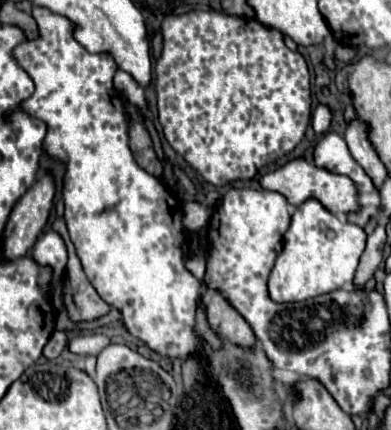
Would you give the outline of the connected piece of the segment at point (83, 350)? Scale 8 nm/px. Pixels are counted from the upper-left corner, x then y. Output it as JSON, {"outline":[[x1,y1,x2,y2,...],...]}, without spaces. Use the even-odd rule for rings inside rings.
{"outline":[[78,335,70,341,70,351,80,355,98,355,104,347,110,345,110,339,106,335]]}

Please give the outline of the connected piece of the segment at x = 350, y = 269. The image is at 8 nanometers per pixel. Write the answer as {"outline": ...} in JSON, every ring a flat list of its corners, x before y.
{"outline":[[316,199,298,205,292,223,284,235,284,251,278,255,268,279,272,301,290,303,306,301,340,287,348,287,354,279,358,259,366,247,366,233,362,227,338,219,326,211]]}

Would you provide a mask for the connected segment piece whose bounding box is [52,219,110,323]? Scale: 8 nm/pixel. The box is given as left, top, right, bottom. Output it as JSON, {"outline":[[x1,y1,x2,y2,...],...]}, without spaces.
{"outline":[[56,219,52,223,52,229,64,239,68,249,68,265,66,265,66,279,64,279,64,305,68,309,68,317,74,323,80,323,80,321,94,321,106,315,110,311,110,305,96,293,88,277,84,275,80,259,68,237,64,219]]}

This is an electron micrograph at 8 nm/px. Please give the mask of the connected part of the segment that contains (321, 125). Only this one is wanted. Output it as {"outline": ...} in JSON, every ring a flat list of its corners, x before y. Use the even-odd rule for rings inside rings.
{"outline":[[318,105,316,113,314,113,314,131,316,131,316,133,324,133,324,131,328,131,328,127,330,127,330,119,332,119,330,109,328,109,326,105]]}

